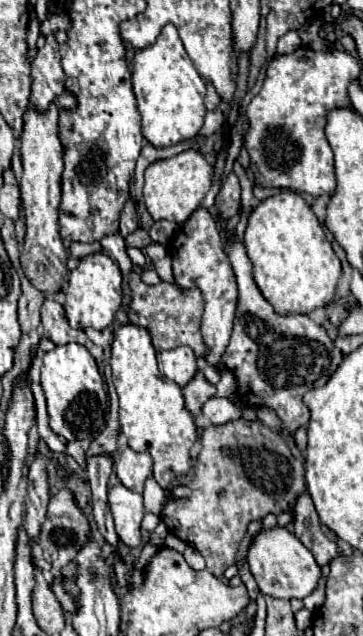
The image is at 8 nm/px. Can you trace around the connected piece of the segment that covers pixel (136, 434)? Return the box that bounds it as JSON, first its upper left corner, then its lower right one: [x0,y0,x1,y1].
[111,323,197,489]

